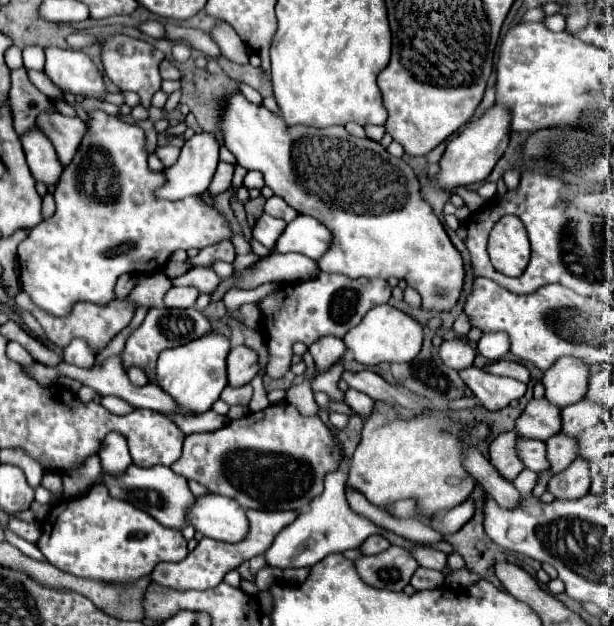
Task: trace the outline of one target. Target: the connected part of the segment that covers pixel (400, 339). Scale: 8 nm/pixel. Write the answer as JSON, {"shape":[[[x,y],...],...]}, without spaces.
{"shape":[[[382,304],[382,306],[374,306],[374,310],[370,310],[358,326],[350,328],[350,332],[346,332],[342,340],[346,344],[346,350],[352,354],[352,358],[364,366],[376,366],[380,362],[402,364],[414,360],[414,356],[420,352],[422,326],[404,312],[392,308],[390,304]]]}

